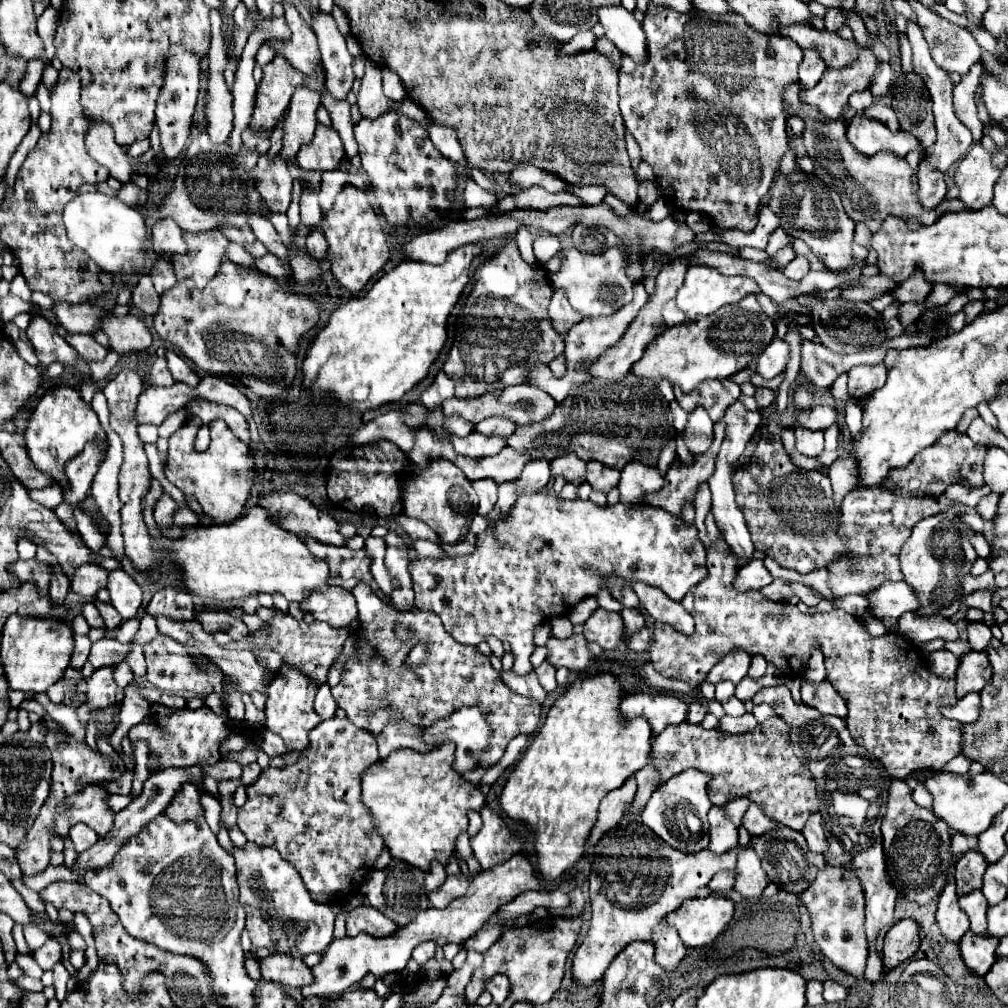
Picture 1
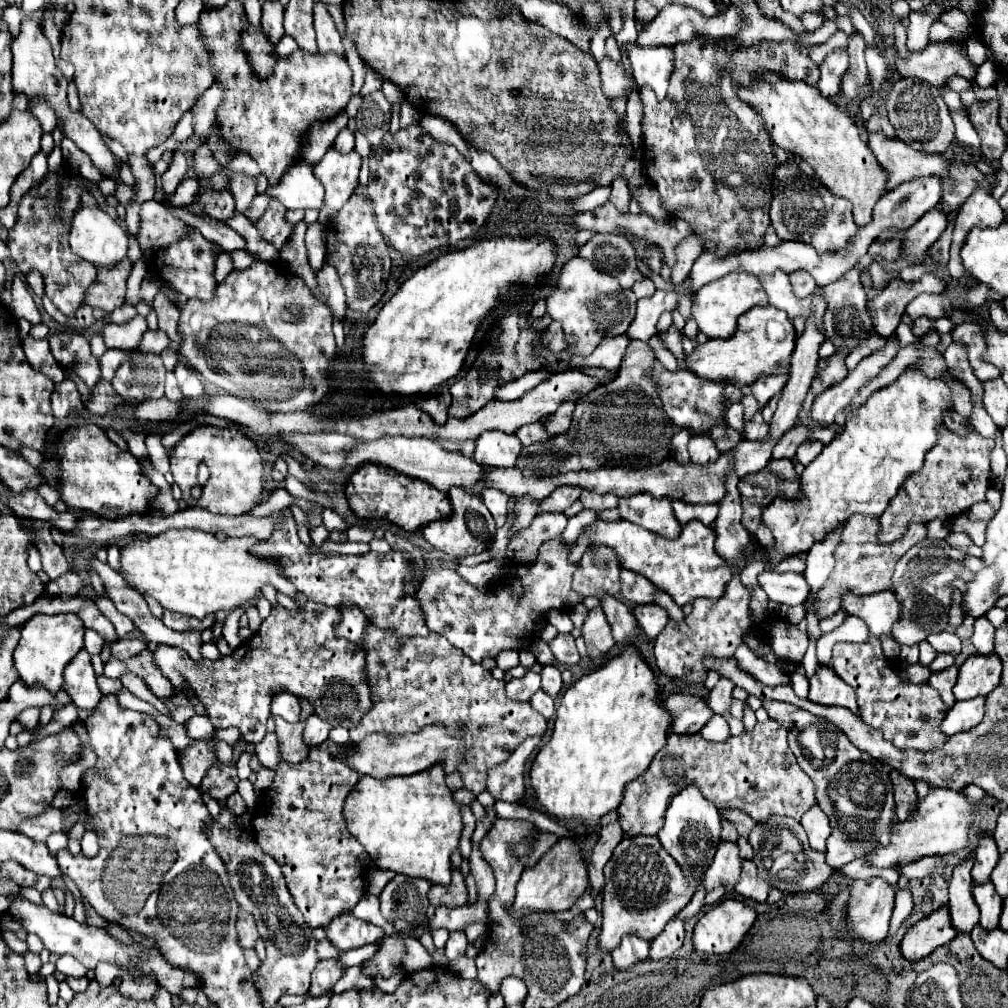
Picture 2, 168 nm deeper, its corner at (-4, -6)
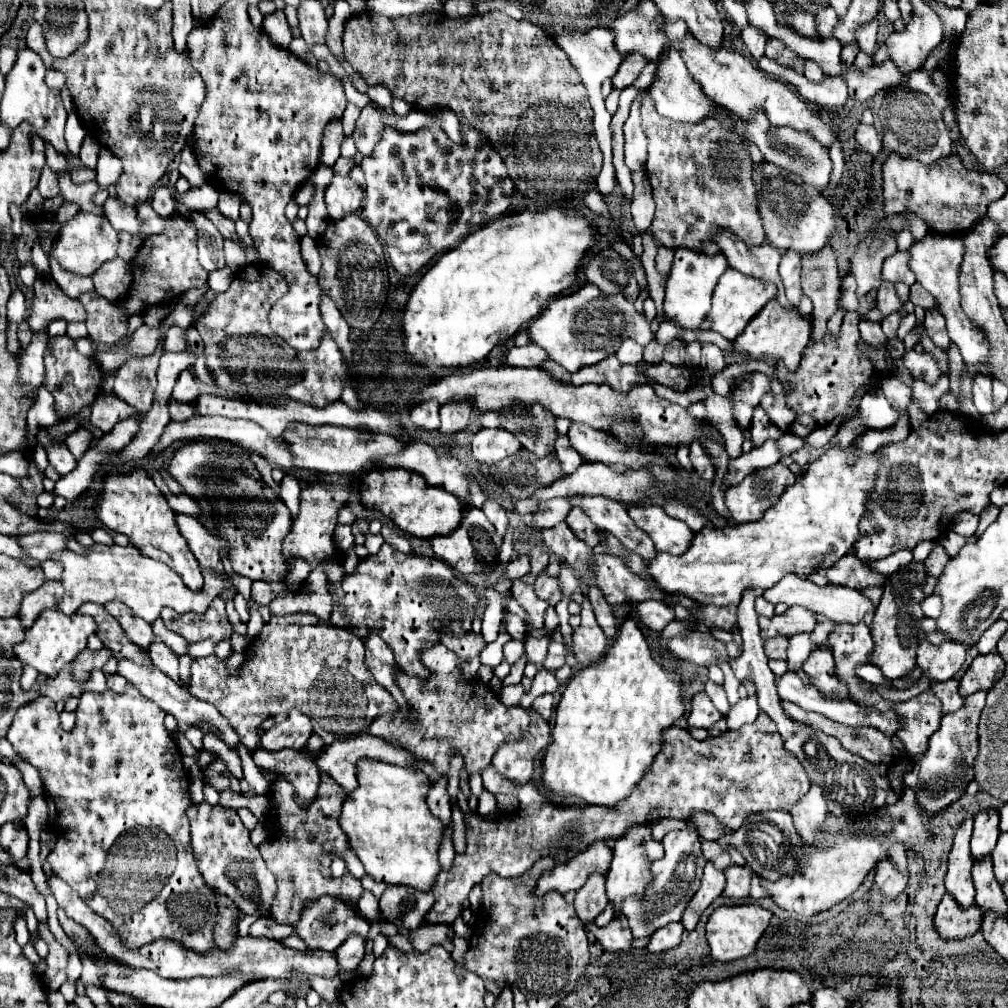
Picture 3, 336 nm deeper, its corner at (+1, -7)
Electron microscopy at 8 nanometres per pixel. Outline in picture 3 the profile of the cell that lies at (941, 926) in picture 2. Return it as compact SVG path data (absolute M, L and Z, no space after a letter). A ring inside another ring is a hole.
M946 894L936 910L934 924L936 924L938 934L942 934L942 938L946 938L946 940L968 938L980 930L982 916L984 916L984 912L976 904L970 908L962 908L954 900L954 896Z

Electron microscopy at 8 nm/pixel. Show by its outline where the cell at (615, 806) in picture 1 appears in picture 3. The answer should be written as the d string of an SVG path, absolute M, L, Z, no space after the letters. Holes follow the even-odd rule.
M600 874L590 876L590 880L586 882L586 886L582 886L576 892L576 900L574 900L574 908L576 908L576 916L586 924L586 922L594 922L596 916L608 906L608 896L606 896L606 888L604 888L604 878Z

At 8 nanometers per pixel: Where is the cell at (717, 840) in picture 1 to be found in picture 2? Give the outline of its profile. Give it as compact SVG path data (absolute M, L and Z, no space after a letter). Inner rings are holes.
M721 841L717 847L717 853L713 857L713 863L703 875L705 881L705 903L715 905L719 899L727 893L733 891L735 883L739 881L741 875L741 857L739 857L739 847L733 841Z

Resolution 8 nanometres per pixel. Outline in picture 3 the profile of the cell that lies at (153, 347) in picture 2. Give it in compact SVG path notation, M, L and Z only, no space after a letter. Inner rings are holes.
M170 326L164 342L164 350L170 352L184 352L188 350L188 340L186 340L186 330L180 326Z

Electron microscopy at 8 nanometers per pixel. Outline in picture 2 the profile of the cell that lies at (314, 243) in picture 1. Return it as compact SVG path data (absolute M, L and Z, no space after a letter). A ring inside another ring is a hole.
M327 259L323 261L323 267L317 273L317 281L319 281L321 293L329 301L329 307L337 313L339 319L343 319L345 307L347 307L347 303L345 303L345 291L343 291L343 285L339 281L339 275L337 275L335 267Z

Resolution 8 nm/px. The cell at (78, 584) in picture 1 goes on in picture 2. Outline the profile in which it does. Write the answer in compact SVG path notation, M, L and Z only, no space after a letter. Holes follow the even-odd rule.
M67 571L59 579L49 581L47 587L45 587L45 593L51 595L51 597L55 597L55 595L71 595L71 597L77 597L77 595L83 593L83 589L85 589L85 583L83 583L81 575L77 575L73 571Z

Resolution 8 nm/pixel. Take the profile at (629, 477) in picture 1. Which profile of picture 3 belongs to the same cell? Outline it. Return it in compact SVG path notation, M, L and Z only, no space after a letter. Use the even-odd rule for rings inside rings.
M634 506L628 514L634 524L654 540L658 552L682 556L690 548L694 532L682 520L670 518L660 506Z

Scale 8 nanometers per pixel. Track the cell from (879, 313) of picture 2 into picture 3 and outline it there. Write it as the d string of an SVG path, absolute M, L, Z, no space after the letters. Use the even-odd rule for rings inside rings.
M914 284L910 288L910 300L914 302L914 306L920 306L924 310L934 308L934 296L928 290L922 290L922 286L918 286L918 284Z

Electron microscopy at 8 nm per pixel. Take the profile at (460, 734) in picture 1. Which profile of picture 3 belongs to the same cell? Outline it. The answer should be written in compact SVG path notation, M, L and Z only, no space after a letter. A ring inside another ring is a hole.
M360 734L358 738L350 738L350 740L336 740L330 746L324 746L316 758L316 766L320 774L328 774L330 778L334 778L334 782L338 782L346 794L350 794L356 788L356 762L362 758L376 758L376 760L384 760L402 768L414 768L416 762L420 762L418 758L414 758L414 754L392 746L388 742L382 742L382 738L374 738L370 734Z

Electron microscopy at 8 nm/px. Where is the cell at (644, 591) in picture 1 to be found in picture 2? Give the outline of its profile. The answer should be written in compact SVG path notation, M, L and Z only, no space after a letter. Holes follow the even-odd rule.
M621 569L621 595L635 605L647 605L647 603L659 605L669 613L669 619L673 621L685 619L681 607L675 605L675 601L667 593L663 593L659 587L651 585L651 581L643 579L643 575Z

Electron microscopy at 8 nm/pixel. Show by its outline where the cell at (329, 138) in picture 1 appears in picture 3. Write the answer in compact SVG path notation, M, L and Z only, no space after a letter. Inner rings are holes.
M334 176L332 184L326 188L326 206L332 220L340 220L346 214L358 212L362 204L362 188L352 182L352 178Z

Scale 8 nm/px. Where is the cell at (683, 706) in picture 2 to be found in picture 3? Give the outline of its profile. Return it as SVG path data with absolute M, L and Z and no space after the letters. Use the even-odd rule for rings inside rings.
M700 692L692 698L692 712L688 714L688 724L690 726L698 726L698 728L710 728L714 726L718 720L722 720L724 714L718 712L712 704L712 700Z

